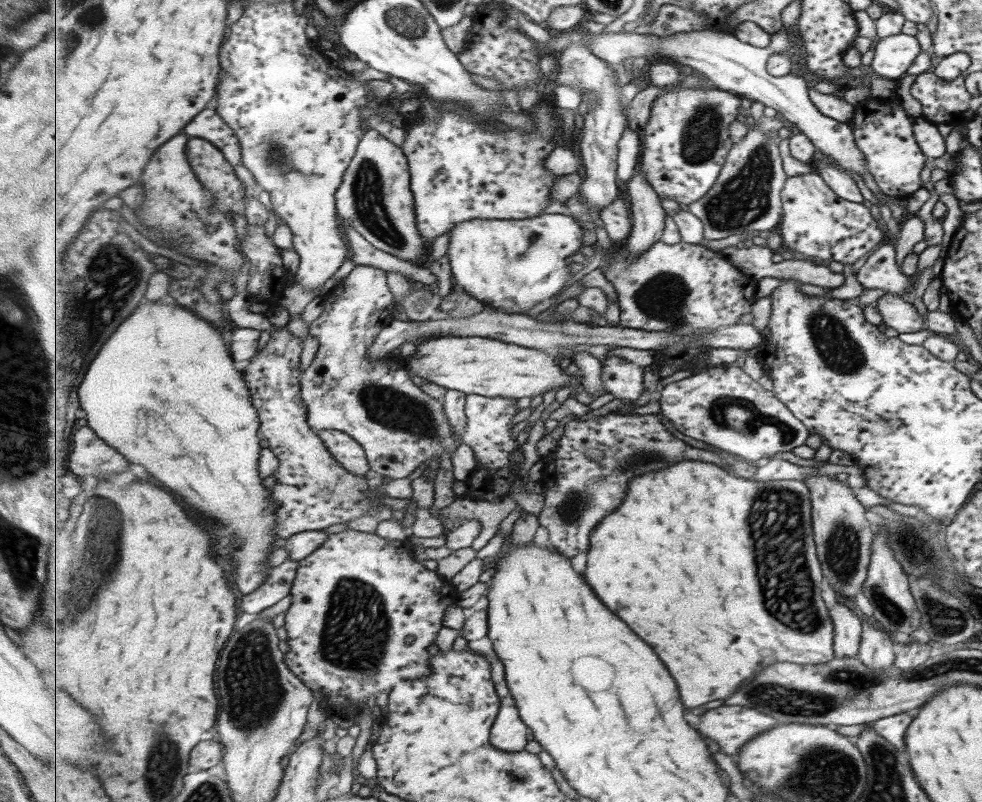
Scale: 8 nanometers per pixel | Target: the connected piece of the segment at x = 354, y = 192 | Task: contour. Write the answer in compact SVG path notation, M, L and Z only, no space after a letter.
M379 130L364 134L344 181L336 192L339 217L347 219L373 246L403 260L429 258L425 240L417 226L416 199L408 155Z

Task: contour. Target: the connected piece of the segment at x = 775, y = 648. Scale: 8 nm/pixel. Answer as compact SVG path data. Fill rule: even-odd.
M683 460L679 463L673 463L675 466L669 468L656 470L653 474L645 474L645 476L635 476L630 482L627 500L625 504L619 507L617 512L613 512L608 517L605 517L601 521L601 526L597 526L595 534L592 534L593 544L591 544L591 552L589 554L589 564L587 564L587 574L585 578L589 578L589 584L593 586L593 590L597 590L597 594L601 594L601 600L615 612L619 614L619 618L625 618L625 622L629 622L629 626L633 626L633 630L637 630L637 634L641 634L641 638L645 638L645 642L649 642L657 654L661 654L661 660L665 662L665 666L669 666L669 670L673 670L673 678L677 678L677 684L681 686L681 698L685 698L685 704L689 708L699 708L707 702L713 702L713 700L725 700L729 696L733 696L737 690L739 690L739 682L745 682L747 678L751 678L755 672L759 672L761 668L767 668L775 662L793 662L801 665L809 664L825 664L832 660L832 638L833 638L833 623L827 614L827 608L825 604L821 602L819 598L819 582L821 582L821 570L819 570L819 562L815 558L815 548L813 548L813 519L812 519L812 490L805 481L801 480L757 480L753 482L752 478L737 478L737 476L731 476L727 470L715 466L715 463L707 463L697 460Z

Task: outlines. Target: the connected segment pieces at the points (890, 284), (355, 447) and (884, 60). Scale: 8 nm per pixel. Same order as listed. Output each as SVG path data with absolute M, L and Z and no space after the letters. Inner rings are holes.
M889 238L867 257L854 275L863 288L881 288L890 295L904 290L908 284L908 278L895 263L894 243Z
M321 430L319 434L333 454L333 458L349 472L365 476L371 470L364 447L352 436L341 430Z
M901 32L876 38L871 47L873 56L869 66L875 74L887 79L902 78L907 67L920 53L917 39Z

